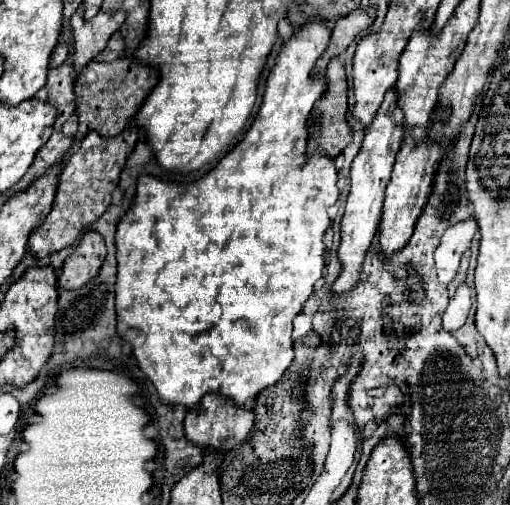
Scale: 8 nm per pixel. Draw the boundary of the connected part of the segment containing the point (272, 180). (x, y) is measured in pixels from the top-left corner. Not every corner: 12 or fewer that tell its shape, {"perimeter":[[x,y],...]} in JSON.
{"perimeter":[[329,23],[245,137],[137,179],[117,331],[167,405],[245,405],[323,277]]}

